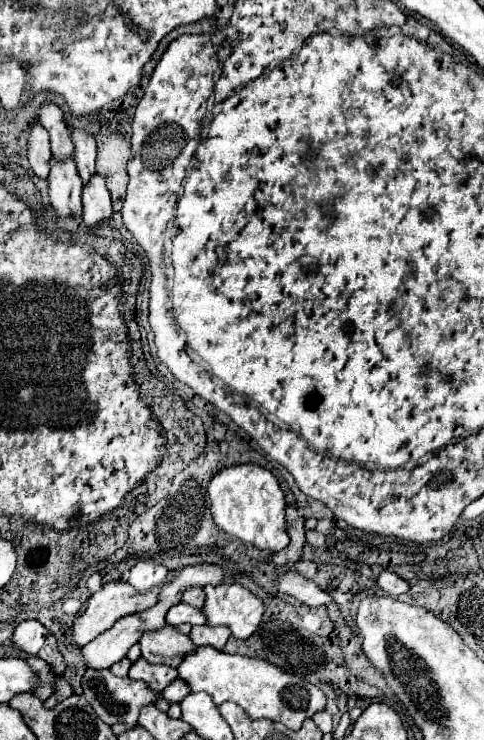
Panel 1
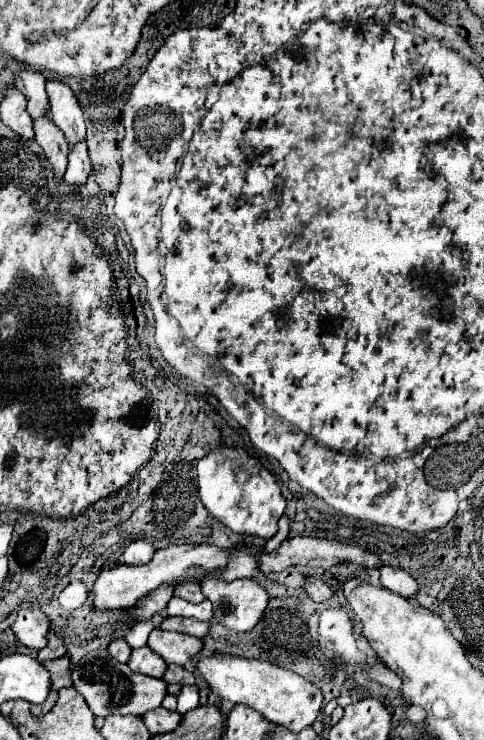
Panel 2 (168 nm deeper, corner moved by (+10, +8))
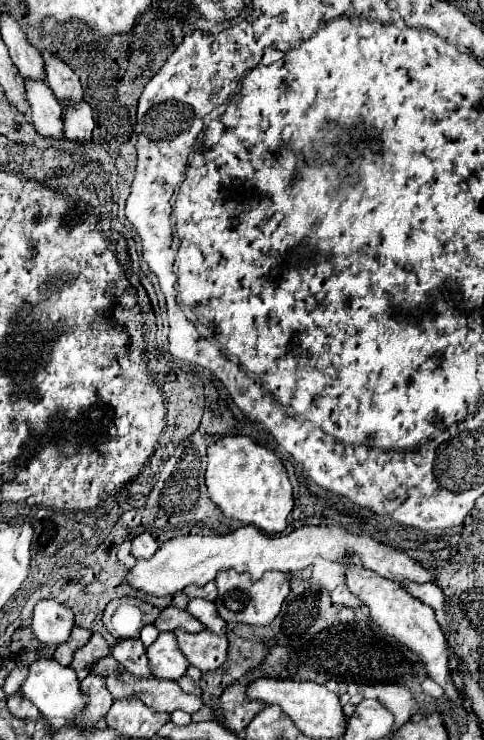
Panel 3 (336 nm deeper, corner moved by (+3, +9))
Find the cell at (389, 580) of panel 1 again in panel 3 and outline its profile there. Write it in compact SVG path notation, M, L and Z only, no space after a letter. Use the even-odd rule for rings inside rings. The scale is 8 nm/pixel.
M427 581L427 583L405 583L403 587L405 587L405 591L409 595L419 599L421 603L427 603L435 611L443 609L443 591L433 581Z

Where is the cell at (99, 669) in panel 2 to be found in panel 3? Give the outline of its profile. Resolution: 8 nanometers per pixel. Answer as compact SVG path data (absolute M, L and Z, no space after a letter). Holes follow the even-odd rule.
M107 655L99 661L95 661L95 665L91 665L91 675L101 675L105 679L105 685L109 689L109 693L113 695L113 699L127 699L127 697L135 697L135 699L141 699L147 707L155 709L155 711L163 711L163 713L171 713L175 709L183 709L187 713L195 713L203 701L201 697L197 695L189 695L185 693L177 681L171 681L171 679L157 679L157 677L135 677L133 673L129 673L127 669L123 669L123 665L119 665L119 661L113 659L113 655Z

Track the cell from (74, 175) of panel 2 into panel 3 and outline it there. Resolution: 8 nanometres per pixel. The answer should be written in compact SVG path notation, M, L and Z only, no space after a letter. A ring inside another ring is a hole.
M81 101L75 107L63 107L63 109L65 109L63 111L65 137L79 143L79 145L91 143L91 131L95 127L91 107L85 101Z

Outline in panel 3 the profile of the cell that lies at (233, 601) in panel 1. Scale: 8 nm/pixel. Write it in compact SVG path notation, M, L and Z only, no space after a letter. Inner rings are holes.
M233 569L223 571L215 577L219 595L215 599L217 613L227 623L247 623L247 625L269 625L281 609L289 593L289 581L283 573L265 573L259 581L251 581L249 573L237 573Z

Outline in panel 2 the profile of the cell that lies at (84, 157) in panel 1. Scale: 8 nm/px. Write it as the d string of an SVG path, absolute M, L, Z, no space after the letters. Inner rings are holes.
M48 80L46 92L50 98L52 120L56 122L56 126L60 126L68 144L72 146L72 144L84 140L86 138L84 116L82 116L82 108L80 108L78 98L72 92L72 88L58 80Z

